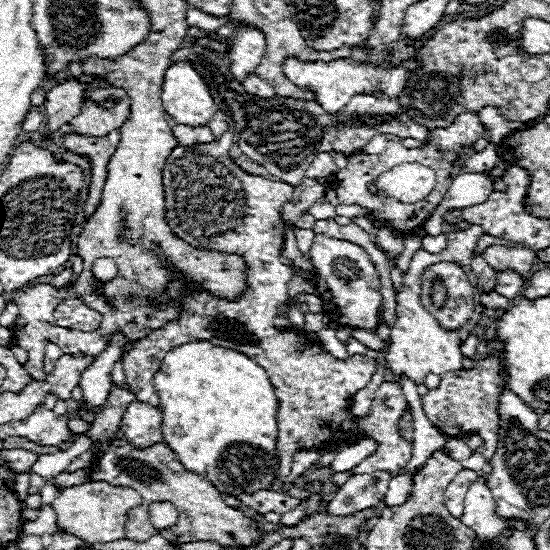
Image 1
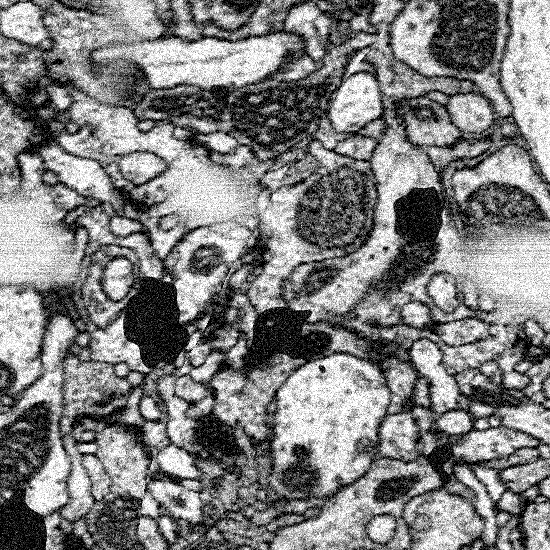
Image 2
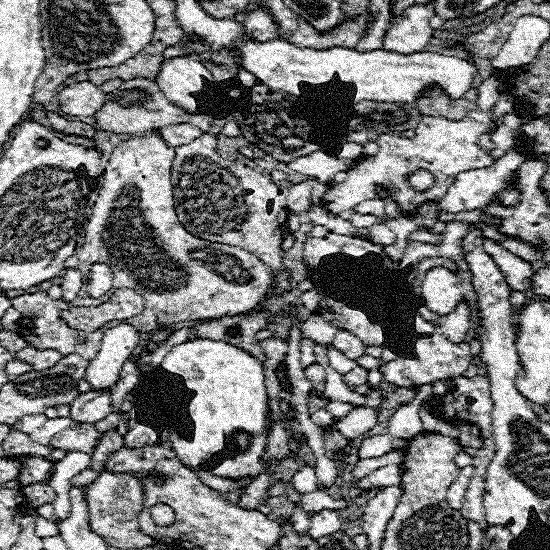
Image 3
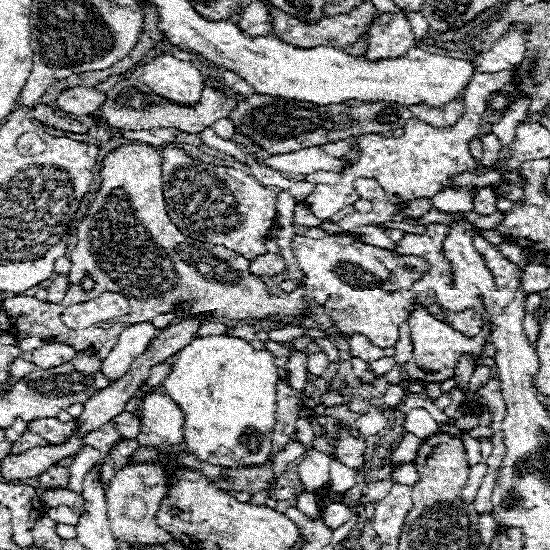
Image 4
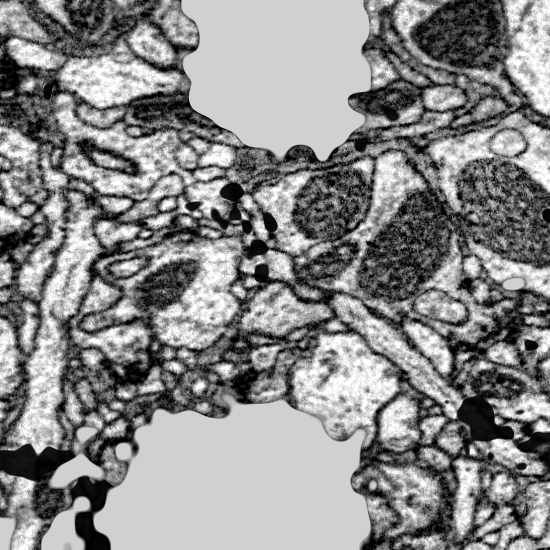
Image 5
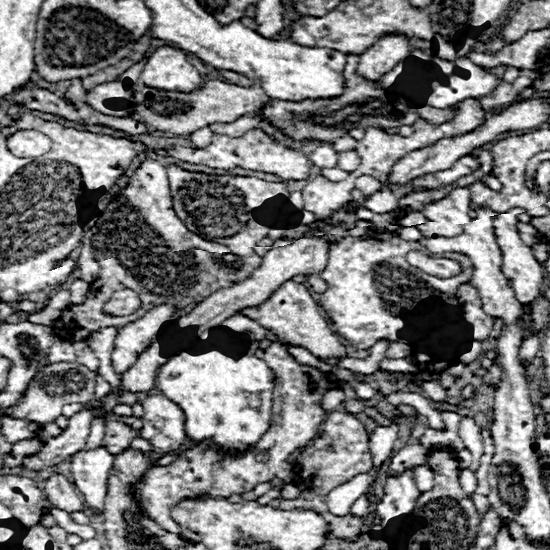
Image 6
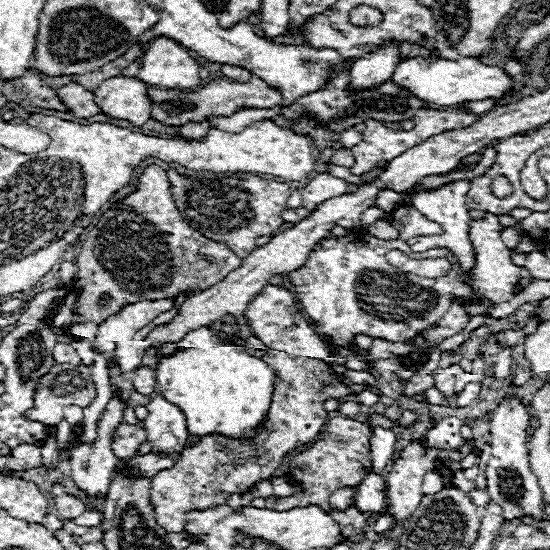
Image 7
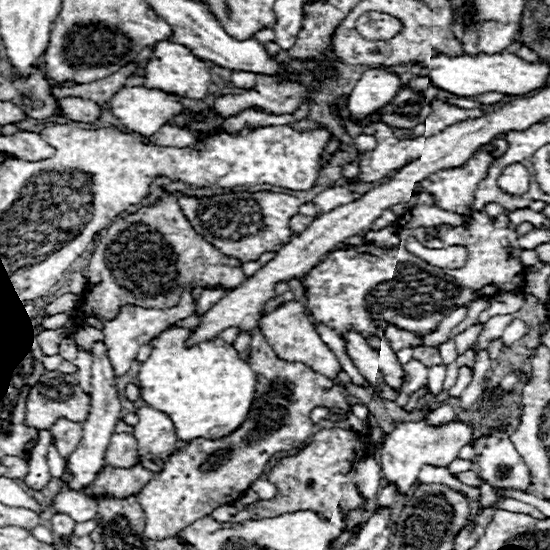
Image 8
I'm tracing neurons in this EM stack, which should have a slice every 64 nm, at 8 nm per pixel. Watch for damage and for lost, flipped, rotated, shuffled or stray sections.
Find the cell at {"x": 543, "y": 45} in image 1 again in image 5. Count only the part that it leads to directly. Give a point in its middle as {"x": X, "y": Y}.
{"x": 26, "y": 54}

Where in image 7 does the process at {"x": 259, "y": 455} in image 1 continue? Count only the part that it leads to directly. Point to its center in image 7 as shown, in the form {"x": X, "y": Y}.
{"x": 223, "y": 391}

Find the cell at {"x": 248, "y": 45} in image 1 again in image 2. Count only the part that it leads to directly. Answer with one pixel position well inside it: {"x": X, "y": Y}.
{"x": 305, "y": 19}

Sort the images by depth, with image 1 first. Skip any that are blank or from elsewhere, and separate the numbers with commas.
1, 2, 3, 4, 5, 6, 7, 8

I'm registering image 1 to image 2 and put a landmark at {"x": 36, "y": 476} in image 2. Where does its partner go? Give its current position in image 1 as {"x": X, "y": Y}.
{"x": 519, "y": 489}

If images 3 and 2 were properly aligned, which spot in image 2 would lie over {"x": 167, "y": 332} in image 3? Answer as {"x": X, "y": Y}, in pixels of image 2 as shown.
{"x": 376, "y": 345}

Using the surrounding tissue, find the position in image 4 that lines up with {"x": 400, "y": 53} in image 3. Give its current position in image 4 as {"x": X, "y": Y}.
{"x": 387, "y": 54}

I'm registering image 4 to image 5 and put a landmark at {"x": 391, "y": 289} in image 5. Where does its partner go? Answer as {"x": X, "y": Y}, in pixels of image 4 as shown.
{"x": 145, "y": 290}

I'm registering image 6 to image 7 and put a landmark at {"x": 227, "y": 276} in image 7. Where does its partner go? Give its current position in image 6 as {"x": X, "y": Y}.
{"x": 248, "y": 276}

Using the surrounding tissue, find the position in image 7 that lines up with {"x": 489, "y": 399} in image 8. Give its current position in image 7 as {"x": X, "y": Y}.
{"x": 498, "y": 409}

